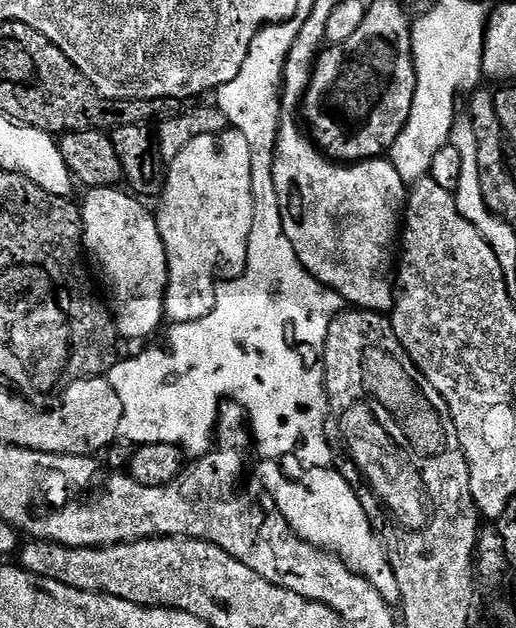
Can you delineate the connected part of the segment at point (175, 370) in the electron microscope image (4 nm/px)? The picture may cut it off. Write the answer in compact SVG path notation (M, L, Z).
M303 19L287 20L281 24L268 24L254 38L254 42L250 46L250 54L246 54L246 62L242 62L242 70L238 70L238 78L234 78L234 82L226 82L214 93L215 107L222 110L222 114L226 114L229 125L235 131L242 134L242 138L246 138L246 142L250 142L250 158L252 159L252 193L254 194L254 226L250 230L250 242L248 243L248 265L244 267L242 275L237 276L235 280L223 281L216 290L216 305L210 314L206 314L206 318L202 318L198 322L186 322L185 324L175 325L171 329L172 333L168 336L168 344L172 347L172 352L167 352L164 348L148 348L141 356L136 356L133 360L117 359L114 367L106 373L106 378L110 382L110 386L114 386L114 390L118 394L118 398L122 398L122 422L120 423L120 436L127 443L137 446L142 444L157 444L158 442L166 442L167 444L177 444L183 448L189 457L199 458L207 454L214 446L214 433L216 431L216 417L220 414L221 403L225 400L234 400L236 403L244 407L245 413L250 421L250 431L254 437L255 451L261 452L261 457L264 460L283 461L283 456L288 456L291 452L296 452L298 459L304 463L305 469L310 468L327 468L333 463L334 449L328 442L328 433L326 425L328 422L328 391L324 388L324 344L328 340L328 331L334 323L337 316L345 311L346 305L343 298L333 288L327 288L325 284L320 284L312 277L302 266L302 262L298 258L298 254L294 254L294 246L290 246L290 242L284 233L282 226L282 214L280 213L280 203L278 202L278 190L274 186L274 178L272 177L272 163L276 157L276 139L278 138L278 130L280 129L280 93L284 83L284 63L290 54L290 46L294 46L294 38L298 38L298 34L304 25Z

